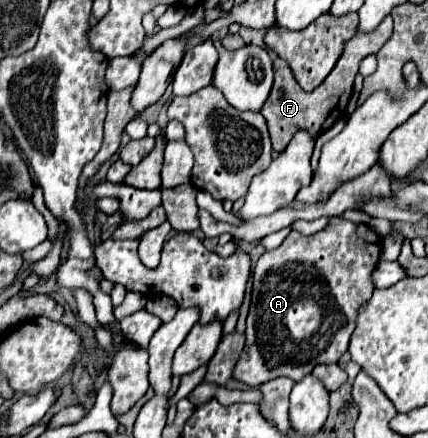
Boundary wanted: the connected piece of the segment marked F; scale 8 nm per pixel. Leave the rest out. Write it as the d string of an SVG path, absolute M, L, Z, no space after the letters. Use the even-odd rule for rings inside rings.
M387 16L373 32L359 32L355 38L351 38L345 44L343 56L339 58L337 66L331 70L331 74L323 80L321 86L317 86L311 94L303 92L301 86L293 80L293 74L289 70L289 64L281 58L277 58L273 62L273 70L275 70L275 82L273 82L273 90L271 96L267 98L261 114L267 120L267 128L269 128L269 136L273 142L273 150L275 152L283 152L285 146L289 144L289 140L293 138L293 134L301 128L307 128L313 136L319 136L321 132L325 132L327 128L331 128L337 118L345 116L345 108L353 90L353 80L357 76L359 70L359 62L369 56L369 54L377 54L381 50L381 46L391 38L393 34L393 20L391 16Z

